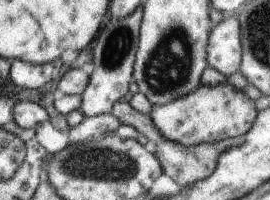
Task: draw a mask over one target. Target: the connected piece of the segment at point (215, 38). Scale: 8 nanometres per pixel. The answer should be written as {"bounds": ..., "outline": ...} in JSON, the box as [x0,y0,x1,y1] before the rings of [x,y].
{"bounds":[206,18,241,77],"outline":[[[223,18],[210,29],[206,45],[206,65],[227,77],[240,68],[241,56],[238,18]]]}

